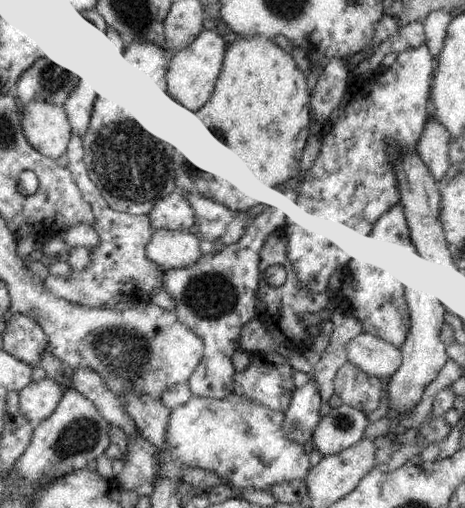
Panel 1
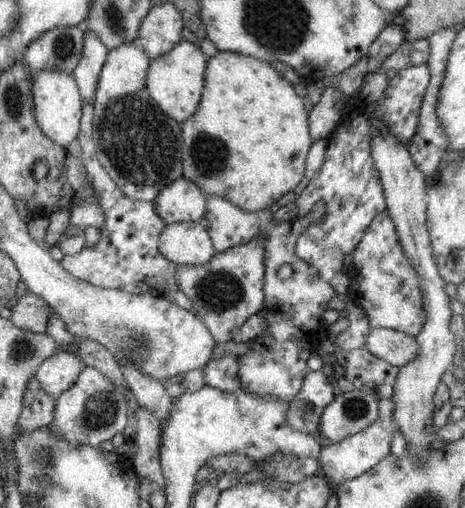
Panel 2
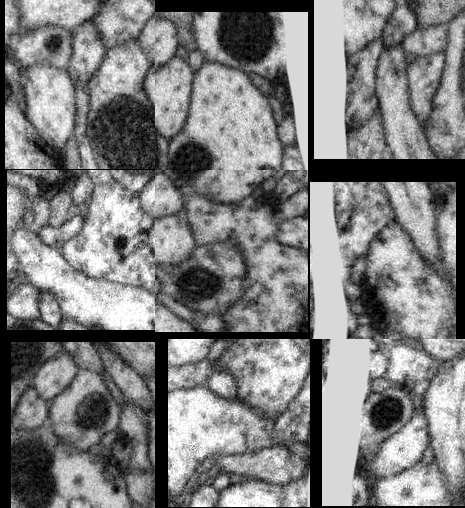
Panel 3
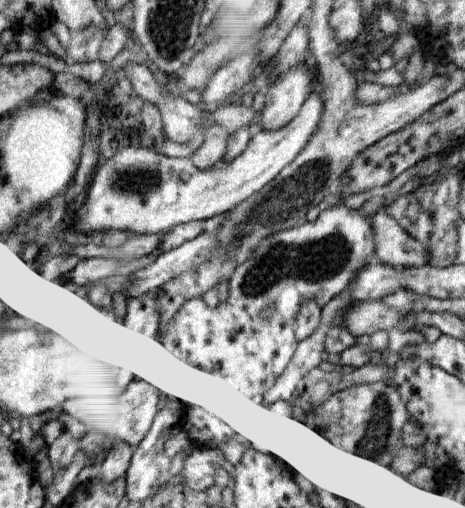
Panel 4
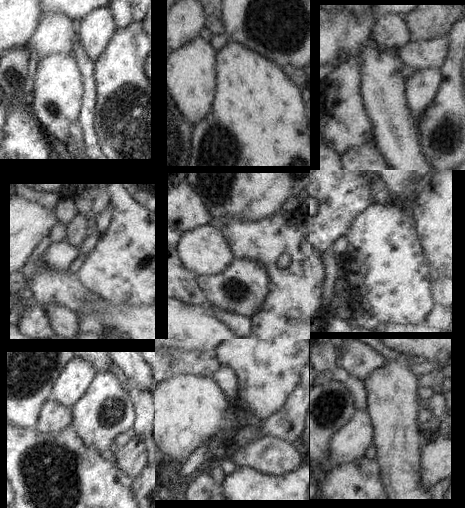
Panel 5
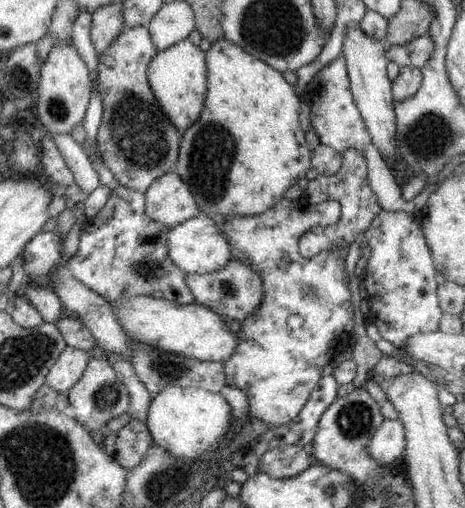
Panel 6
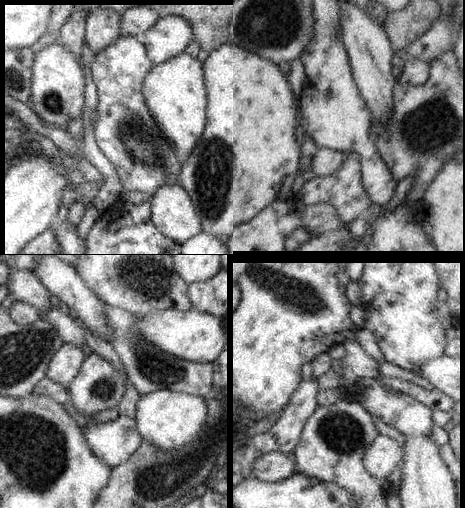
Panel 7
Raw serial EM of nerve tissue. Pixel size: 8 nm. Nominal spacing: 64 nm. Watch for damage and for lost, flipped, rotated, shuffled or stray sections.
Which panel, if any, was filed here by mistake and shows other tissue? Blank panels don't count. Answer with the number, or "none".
4

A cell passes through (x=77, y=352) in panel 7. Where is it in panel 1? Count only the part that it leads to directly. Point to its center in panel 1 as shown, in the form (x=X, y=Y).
(x=39, y=399)

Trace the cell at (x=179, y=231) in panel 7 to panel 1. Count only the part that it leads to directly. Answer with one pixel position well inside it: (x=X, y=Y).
(x=173, y=213)

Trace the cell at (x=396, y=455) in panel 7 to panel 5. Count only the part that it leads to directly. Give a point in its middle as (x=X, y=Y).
(x=351, y=442)

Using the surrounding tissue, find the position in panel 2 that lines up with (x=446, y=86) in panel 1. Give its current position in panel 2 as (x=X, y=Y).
(x=442, y=98)

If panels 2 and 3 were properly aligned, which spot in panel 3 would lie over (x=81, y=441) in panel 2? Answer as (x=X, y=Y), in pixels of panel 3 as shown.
(x=68, y=447)

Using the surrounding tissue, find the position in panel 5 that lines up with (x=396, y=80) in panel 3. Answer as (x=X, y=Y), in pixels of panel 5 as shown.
(x=387, y=95)

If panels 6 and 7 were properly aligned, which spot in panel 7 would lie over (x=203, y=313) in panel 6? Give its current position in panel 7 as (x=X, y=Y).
(x=195, y=318)

